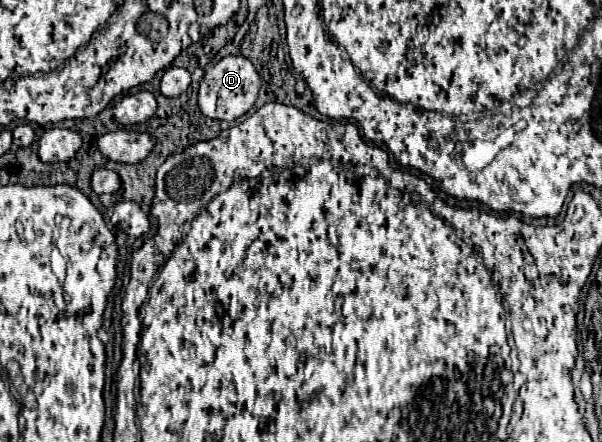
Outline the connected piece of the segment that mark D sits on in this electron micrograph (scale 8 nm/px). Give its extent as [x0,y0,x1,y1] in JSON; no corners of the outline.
[199,56,261,120]

